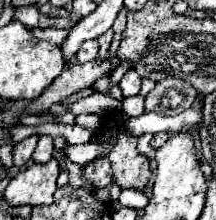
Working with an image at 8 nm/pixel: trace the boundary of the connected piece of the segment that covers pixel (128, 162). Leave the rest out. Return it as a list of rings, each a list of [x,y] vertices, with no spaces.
[[[119,136],[119,142],[111,152],[105,154],[113,166],[113,180],[121,188],[139,188],[143,190],[151,176],[149,158],[137,152],[137,138]]]

